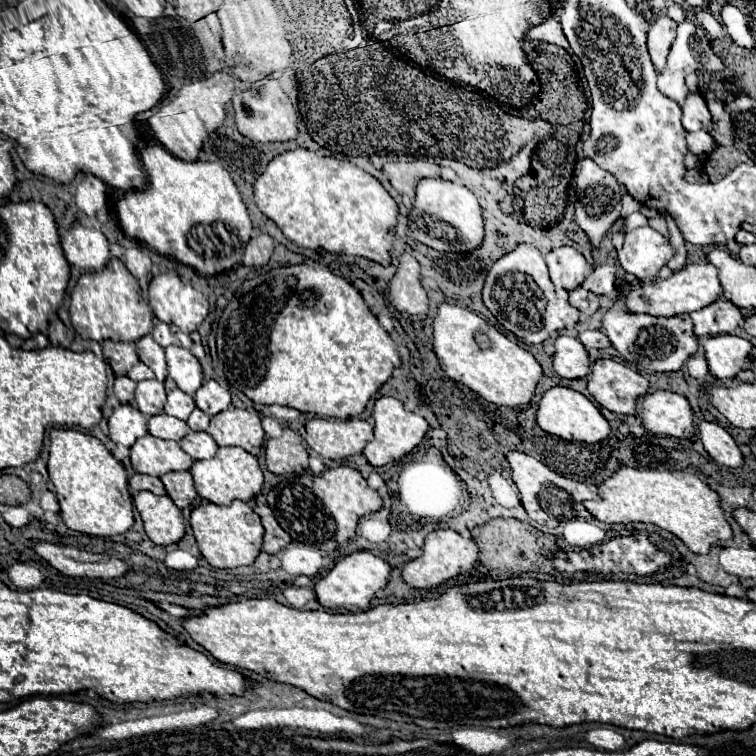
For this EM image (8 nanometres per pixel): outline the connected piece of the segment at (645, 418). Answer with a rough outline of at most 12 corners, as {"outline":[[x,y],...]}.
{"outline":[[674,392],[644,398],[654,434],[692,438],[692,408]]}

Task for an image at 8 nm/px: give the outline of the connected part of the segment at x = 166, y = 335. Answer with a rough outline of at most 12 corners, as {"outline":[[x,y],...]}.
{"outline":[[156,322],[152,338],[168,348],[190,348],[192,340],[180,328]]}

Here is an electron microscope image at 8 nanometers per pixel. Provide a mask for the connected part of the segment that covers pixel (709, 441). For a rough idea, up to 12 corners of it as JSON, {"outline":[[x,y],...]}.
{"outline":[[700,422],[700,440],[714,462],[738,468],[744,458],[734,438],[714,422]]}

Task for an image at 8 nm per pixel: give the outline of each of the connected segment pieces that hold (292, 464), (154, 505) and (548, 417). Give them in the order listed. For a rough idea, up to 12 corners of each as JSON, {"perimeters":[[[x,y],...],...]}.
{"perimeters":[[[284,428],[266,442],[272,474],[304,474],[308,452],[300,436]],[[144,490],[134,496],[154,544],[184,536],[184,518],[168,496]],[[564,386],[544,392],[538,426],[596,444],[610,434],[600,410]]]}

